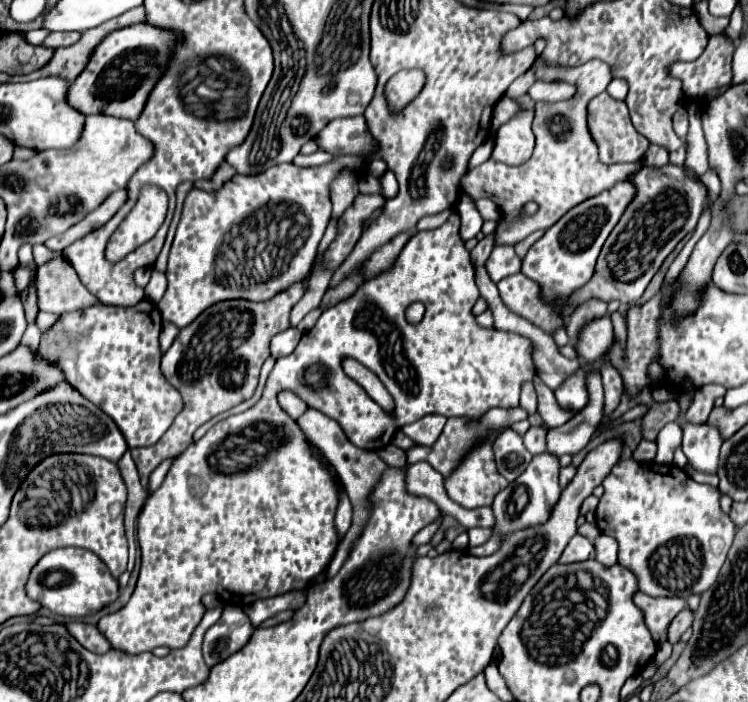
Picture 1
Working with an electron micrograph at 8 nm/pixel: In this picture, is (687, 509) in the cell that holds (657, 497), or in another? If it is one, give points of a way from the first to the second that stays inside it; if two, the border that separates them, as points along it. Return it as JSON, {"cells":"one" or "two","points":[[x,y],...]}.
{"cells":"one","points":[[674,504]]}

